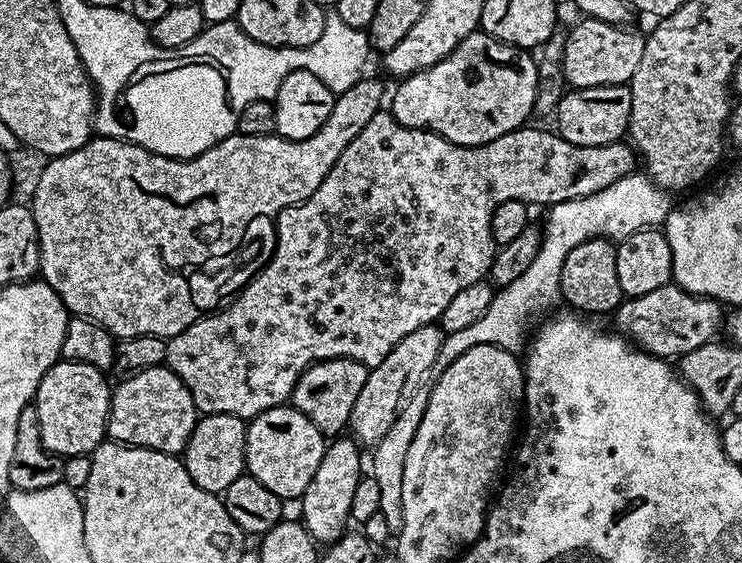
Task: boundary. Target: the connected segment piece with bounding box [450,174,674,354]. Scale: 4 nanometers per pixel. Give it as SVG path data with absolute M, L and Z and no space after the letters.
M633 174L586 198L551 205L547 209L548 217L545 218L544 224L542 223L540 249L530 262L530 267L516 281L510 282L510 286L499 289L493 295L486 314L482 314L482 318L478 318L474 326L451 333L451 351L459 354L475 344L497 344L508 352L519 353L529 339L530 329L533 327L532 319L539 312L550 311L556 300L558 304L561 299L560 279L566 254L570 254L574 246L582 246L582 242L590 238L602 236L606 240L619 242L643 228L663 225L664 219L674 207L673 201L667 199L671 200L664 189L656 187L647 175Z

